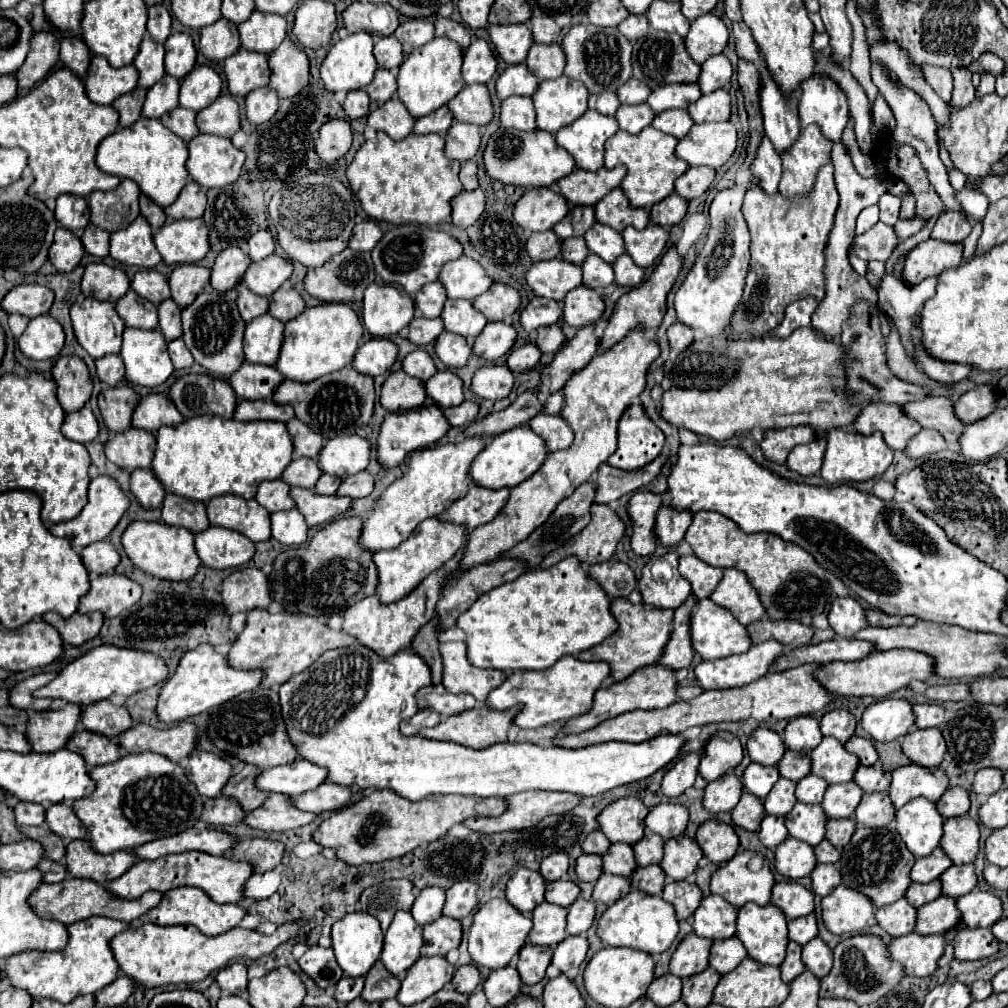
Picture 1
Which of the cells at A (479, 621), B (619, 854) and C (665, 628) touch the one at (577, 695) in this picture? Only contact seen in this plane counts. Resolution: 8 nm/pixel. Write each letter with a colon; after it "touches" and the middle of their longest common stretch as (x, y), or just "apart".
A: touches (546, 667)
B: apart
C: touches (598, 660)

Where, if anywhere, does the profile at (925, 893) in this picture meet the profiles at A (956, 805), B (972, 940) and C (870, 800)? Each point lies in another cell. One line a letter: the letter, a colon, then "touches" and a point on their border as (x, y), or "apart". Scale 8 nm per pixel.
A: apart
B: apart
C: apart

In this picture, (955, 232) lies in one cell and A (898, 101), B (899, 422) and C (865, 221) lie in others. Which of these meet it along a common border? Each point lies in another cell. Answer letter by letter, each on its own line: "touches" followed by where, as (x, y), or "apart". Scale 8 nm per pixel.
A: touches (952, 209)
B: apart
C: apart

